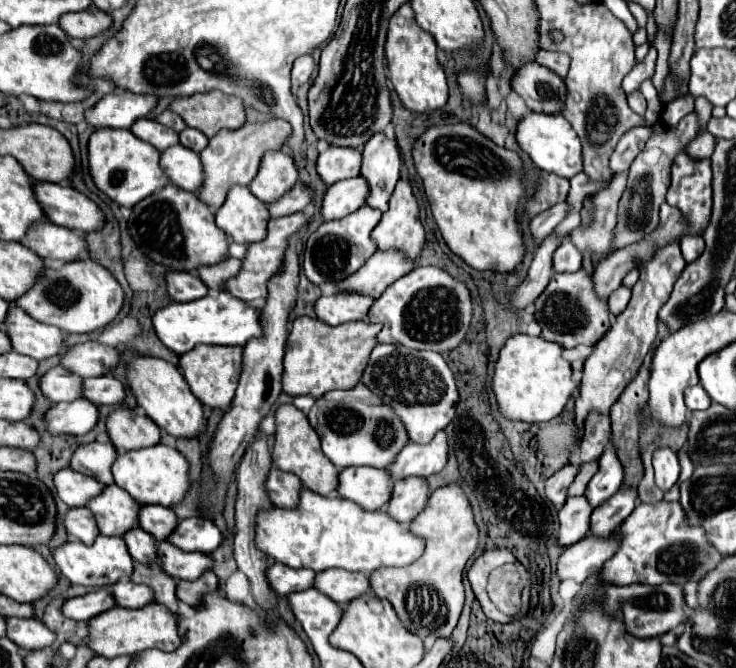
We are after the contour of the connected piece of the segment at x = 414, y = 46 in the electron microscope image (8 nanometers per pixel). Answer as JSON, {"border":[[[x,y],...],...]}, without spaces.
{"border":[[[404,3],[390,19],[390,29],[386,37],[386,59],[388,59],[388,71],[390,81],[394,85],[394,91],[400,99],[400,103],[414,113],[426,113],[442,109],[448,101],[448,85],[446,85],[446,73],[442,65],[436,59],[436,41],[430,33],[418,27],[414,19],[414,11],[408,3]]]}

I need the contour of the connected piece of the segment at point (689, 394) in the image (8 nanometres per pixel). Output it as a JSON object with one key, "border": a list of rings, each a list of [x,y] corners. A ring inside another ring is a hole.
{"border":[[[694,385],[694,387],[688,387],[686,393],[684,393],[684,399],[686,399],[686,405],[690,411],[696,411],[696,409],[708,409],[710,407],[710,397],[706,393],[706,389],[702,385]]]}

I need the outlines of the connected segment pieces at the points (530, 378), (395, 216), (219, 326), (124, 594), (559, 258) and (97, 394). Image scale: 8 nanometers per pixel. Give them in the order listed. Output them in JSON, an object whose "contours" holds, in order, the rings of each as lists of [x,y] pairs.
{"contours":[[[[514,335],[500,349],[500,357],[494,367],[492,391],[496,395],[500,413],[510,421],[526,421],[526,423],[542,423],[550,421],[564,409],[572,389],[576,387],[572,381],[570,363],[562,359],[562,347],[542,337],[530,335]]],[[[398,181],[390,197],[390,209],[372,231],[372,241],[376,241],[378,251],[398,249],[412,261],[420,257],[424,247],[424,227],[408,181]]],[[[218,291],[190,303],[170,303],[158,309],[152,317],[158,339],[176,355],[188,353],[198,343],[208,345],[244,345],[252,337],[260,337],[260,317],[254,307],[232,297],[230,293]]],[[[120,581],[110,587],[110,595],[114,597],[118,607],[138,609],[152,601],[152,591],[146,585],[132,585],[132,581]]],[[[564,239],[562,245],[554,251],[552,267],[556,273],[576,273],[582,267],[582,255],[568,239]]],[[[112,375],[90,377],[82,381],[82,397],[94,405],[114,405],[124,399],[124,385]]]]}

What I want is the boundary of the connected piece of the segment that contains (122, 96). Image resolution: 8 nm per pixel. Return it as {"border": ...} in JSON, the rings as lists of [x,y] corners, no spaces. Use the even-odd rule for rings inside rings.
{"border":[[[110,93],[102,97],[92,109],[84,113],[84,119],[94,129],[128,129],[136,119],[144,117],[156,105],[156,97],[134,93]]]}

